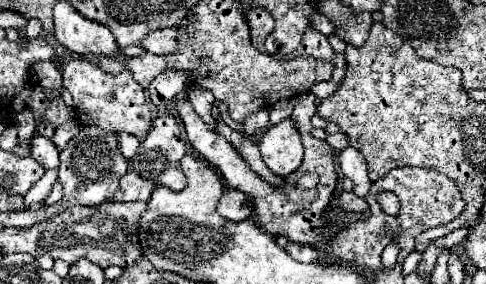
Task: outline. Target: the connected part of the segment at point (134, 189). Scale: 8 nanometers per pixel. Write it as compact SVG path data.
M129 171L125 177L121 177L115 199L117 201L149 201L151 191L153 191L153 183L139 177L135 171Z

